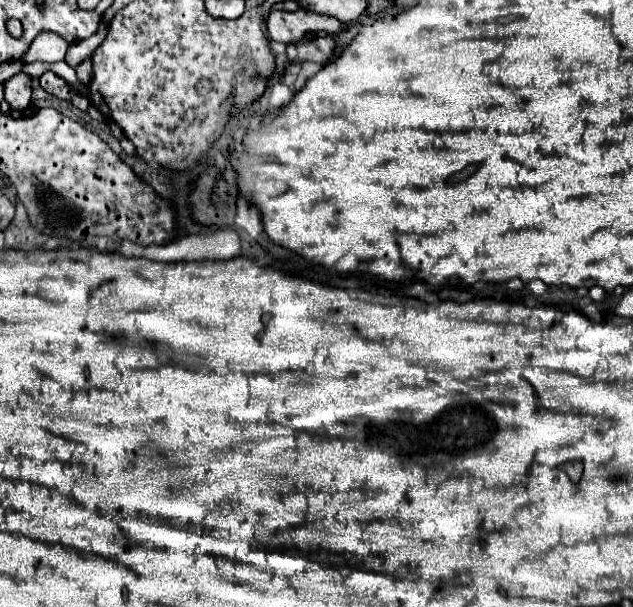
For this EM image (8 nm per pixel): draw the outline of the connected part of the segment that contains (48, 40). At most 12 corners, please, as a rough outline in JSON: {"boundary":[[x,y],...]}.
{"boundary":[[43,31],[33,39],[23,61],[57,63],[69,43]]}

